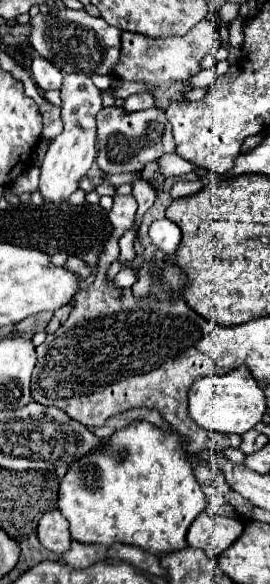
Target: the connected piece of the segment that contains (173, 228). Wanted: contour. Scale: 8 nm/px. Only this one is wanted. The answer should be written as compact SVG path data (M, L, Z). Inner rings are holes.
M161 219L161 221L153 221L149 227L149 237L153 239L153 243L159 245L159 249L163 249L167 255L173 255L177 251L177 245L181 241L181 231L179 227L169 221L169 219Z

